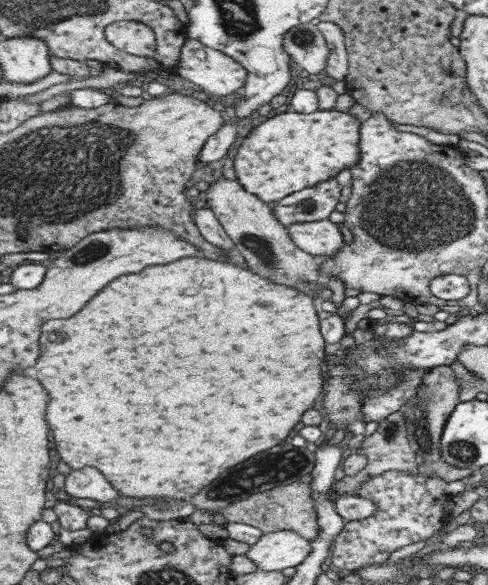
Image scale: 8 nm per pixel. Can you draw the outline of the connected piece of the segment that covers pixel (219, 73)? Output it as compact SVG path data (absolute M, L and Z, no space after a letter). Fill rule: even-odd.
M186 38L181 62L174 74L181 76L184 80L200 86L207 94L221 97L234 94L236 90L245 87L248 80L248 69L241 62L236 61L232 56L227 56L224 52L209 48L201 41Z

